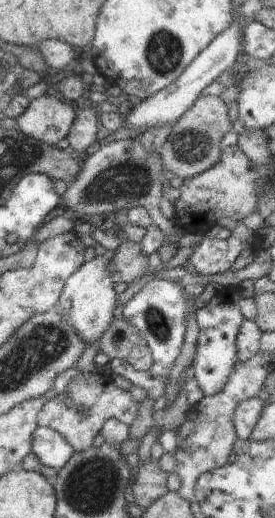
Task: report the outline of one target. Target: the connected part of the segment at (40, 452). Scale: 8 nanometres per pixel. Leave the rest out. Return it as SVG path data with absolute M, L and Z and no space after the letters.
M38 426L32 434L32 452L41 465L59 470L76 450L58 432Z

